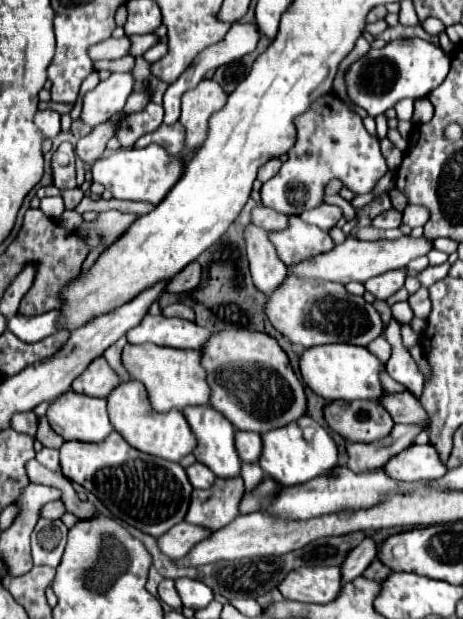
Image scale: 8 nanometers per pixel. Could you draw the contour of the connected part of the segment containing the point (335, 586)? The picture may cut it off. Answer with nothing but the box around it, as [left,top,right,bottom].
[278,567,340,603]

